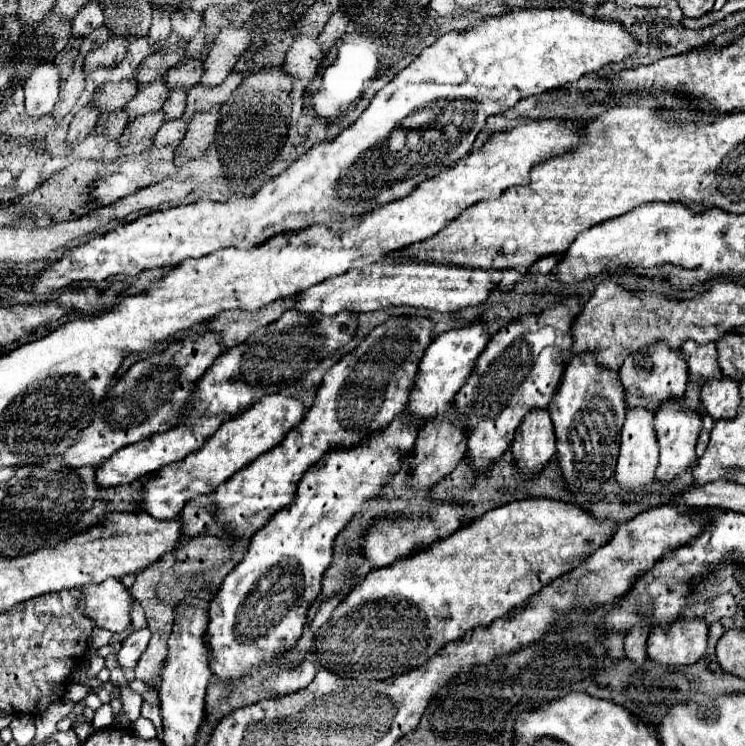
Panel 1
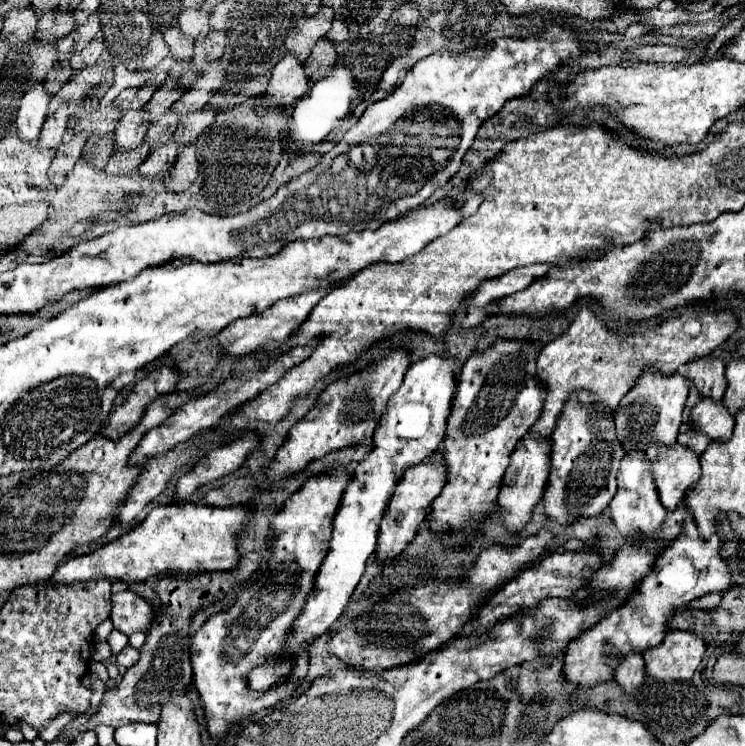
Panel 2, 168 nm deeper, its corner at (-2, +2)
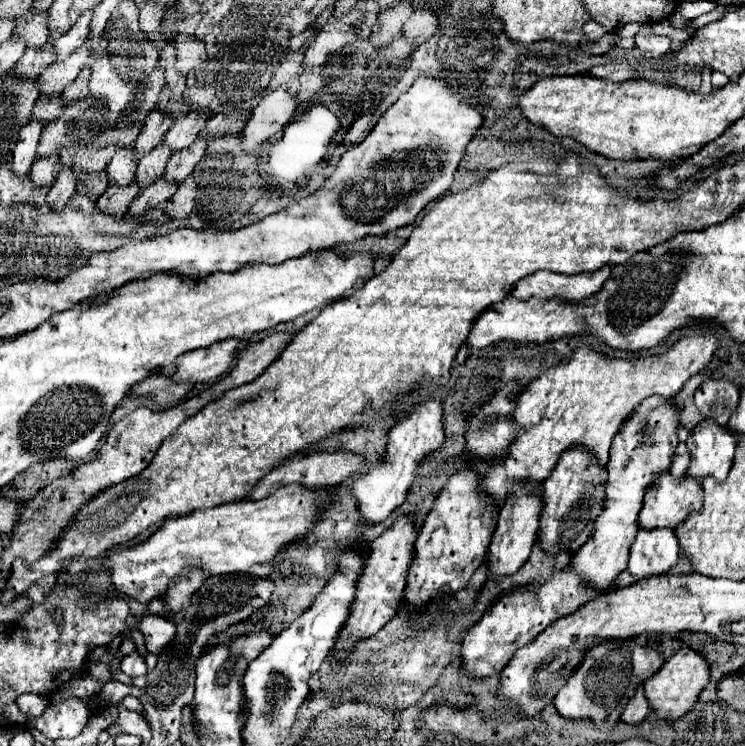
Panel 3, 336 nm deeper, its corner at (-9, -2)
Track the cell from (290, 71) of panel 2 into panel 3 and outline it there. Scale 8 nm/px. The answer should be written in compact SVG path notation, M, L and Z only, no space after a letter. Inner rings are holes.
M285 88L269 92L253 110L247 126L243 128L243 148L257 150L257 144L263 144L277 132L281 132L293 118L299 106L297 94L289 94Z

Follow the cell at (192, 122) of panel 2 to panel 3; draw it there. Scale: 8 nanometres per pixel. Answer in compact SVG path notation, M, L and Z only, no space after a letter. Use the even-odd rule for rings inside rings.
M197 138L191 148L185 148L183 152L175 152L169 162L167 162L167 170L165 170L165 176L167 180L173 180L173 182L183 182L195 168L195 164L203 158L205 154L205 148L207 148L207 140L203 138Z

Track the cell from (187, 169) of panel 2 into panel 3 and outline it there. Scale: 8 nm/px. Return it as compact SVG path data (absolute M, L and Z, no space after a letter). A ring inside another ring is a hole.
M189 176L187 180L183 180L183 184L179 184L177 192L165 204L165 214L169 218L187 218L195 206L195 196L197 196L197 184L193 176Z

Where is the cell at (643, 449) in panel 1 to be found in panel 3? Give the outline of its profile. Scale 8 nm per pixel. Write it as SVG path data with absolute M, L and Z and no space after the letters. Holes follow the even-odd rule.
M641 528L629 550L629 572L643 580L667 572L677 562L679 540L671 528Z

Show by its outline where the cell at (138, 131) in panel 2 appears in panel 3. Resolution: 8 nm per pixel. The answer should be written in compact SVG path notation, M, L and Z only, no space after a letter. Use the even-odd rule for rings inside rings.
M123 146L117 148L115 156L111 158L107 172L109 172L109 182L123 186L129 184L135 178L135 170L137 170L137 158L135 158L135 148L133 146Z

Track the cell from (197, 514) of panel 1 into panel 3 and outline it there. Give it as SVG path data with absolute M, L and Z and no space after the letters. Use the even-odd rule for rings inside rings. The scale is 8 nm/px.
M315 452L313 456L307 456L307 458L297 458L297 460L289 460L287 464L271 470L267 476L263 476L261 482L255 484L255 488L251 490L249 494L249 500L259 500L259 498L265 498L269 494L273 494L275 490L279 490L281 486L287 486L287 484L303 484L307 488L313 488L313 490L319 490L319 488L325 488L325 486L335 486L335 484L341 484L343 480L347 480L351 474L357 474L361 472L361 466L359 466L359 460L361 456L357 454L351 454L351 452Z

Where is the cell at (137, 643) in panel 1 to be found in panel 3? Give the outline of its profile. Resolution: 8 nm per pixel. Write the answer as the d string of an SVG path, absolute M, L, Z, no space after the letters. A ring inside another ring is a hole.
M133 652L129 656L125 656L121 660L121 670L129 676L129 678L135 678L135 676L145 676L147 674L147 664L145 664L145 658L139 654L139 652Z

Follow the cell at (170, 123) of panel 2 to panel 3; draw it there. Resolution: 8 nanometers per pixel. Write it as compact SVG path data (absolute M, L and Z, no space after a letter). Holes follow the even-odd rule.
M157 144L149 154L145 154L139 164L137 164L137 174L135 174L135 180L141 184L141 190L145 186L149 186L151 182L155 182L161 174L163 174L163 168L167 166L167 160L171 158L171 150L165 148L165 144Z

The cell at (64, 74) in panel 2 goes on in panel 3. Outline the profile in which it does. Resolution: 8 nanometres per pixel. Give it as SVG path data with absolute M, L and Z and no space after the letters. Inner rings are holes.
M41 96L33 106L33 118L47 124L47 122L51 122L51 120L61 116L63 106L65 104L63 104L61 96Z

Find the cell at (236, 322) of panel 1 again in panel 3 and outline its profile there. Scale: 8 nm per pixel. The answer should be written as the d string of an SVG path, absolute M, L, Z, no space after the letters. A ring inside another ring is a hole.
M153 372L147 380L135 384L131 394L135 396L151 396L161 408L169 408L179 404L193 390L191 382L175 382L171 376Z

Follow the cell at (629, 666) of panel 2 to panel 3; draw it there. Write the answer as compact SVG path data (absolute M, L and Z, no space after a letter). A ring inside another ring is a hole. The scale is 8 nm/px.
M639 684L637 690L635 690L635 696L629 700L627 708L623 710L621 720L629 722L629 724L637 724L637 722L641 722L649 714L649 710L651 708L647 708L647 698L643 696L643 686Z

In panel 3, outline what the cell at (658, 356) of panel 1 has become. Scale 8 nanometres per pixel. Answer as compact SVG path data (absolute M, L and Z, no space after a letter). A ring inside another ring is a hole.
M651 396L647 400L643 400L637 410L629 416L629 420L625 420L625 424L621 426L619 432L619 440L615 440L615 444L611 446L611 458L607 462L607 470L609 470L609 478L607 478L607 492L605 492L605 506L603 512L597 516L595 520L595 530L593 536L571 556L571 562L561 568L561 570L553 570L551 576L547 578L535 578L525 586L513 588L505 594L501 594L483 614L483 618L471 626L463 638L463 648L461 648L461 656L463 656L463 666L469 674L477 676L477 678L485 678L491 676L495 672L501 672L507 662L513 658L515 650L529 644L539 632L543 632L551 622L555 622L557 618L563 618L571 612L575 612L577 608L581 608L585 602L589 602L591 598L597 598L601 592L607 592L615 578L627 568L627 560L629 560L629 546L635 540L635 534L639 530L637 524L637 516L643 508L643 494L645 488L649 488L651 484L655 484L657 474L659 472L667 472L673 460L673 452L679 444L677 440L677 430L681 426L681 408L675 404L675 400L663 400L659 396Z

